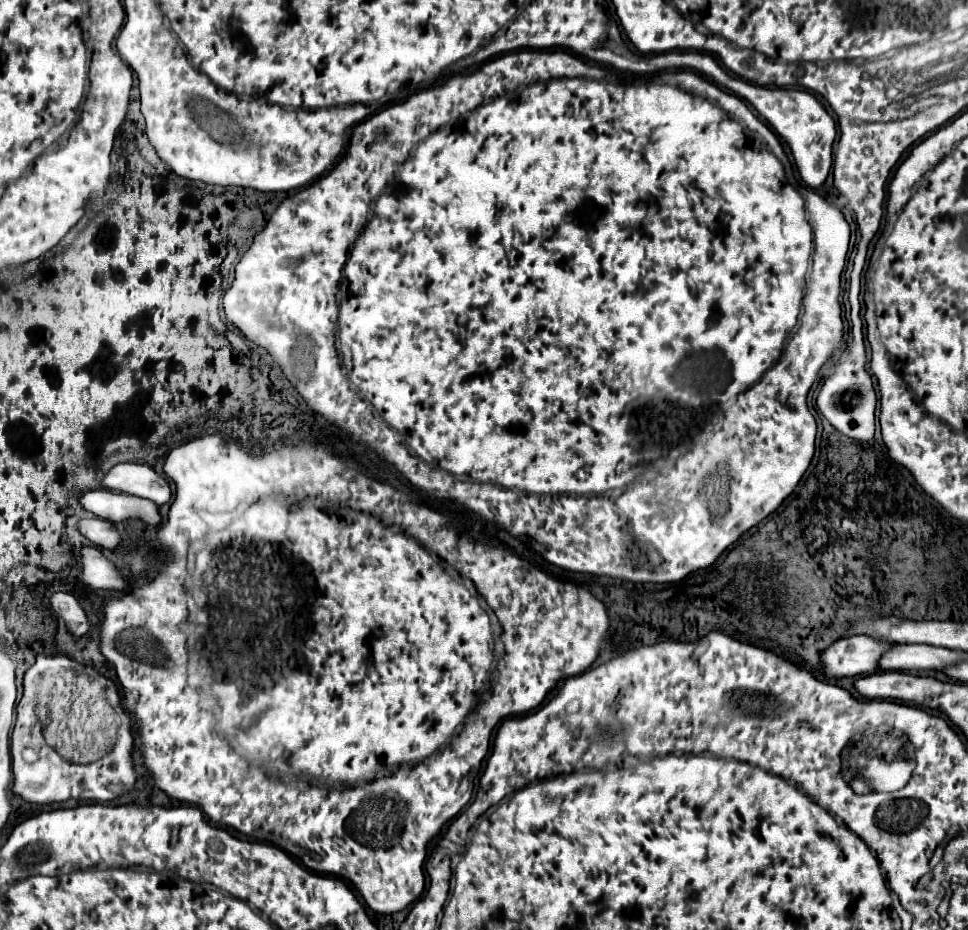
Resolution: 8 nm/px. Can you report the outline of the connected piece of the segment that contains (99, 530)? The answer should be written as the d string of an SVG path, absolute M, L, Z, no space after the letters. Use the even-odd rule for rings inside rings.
M88 518L88 520L80 520L78 522L78 530L84 538L88 538L92 544L100 546L100 548L108 548L108 550L114 550L122 538L120 534L116 532L114 524L110 522L104 522L100 518Z

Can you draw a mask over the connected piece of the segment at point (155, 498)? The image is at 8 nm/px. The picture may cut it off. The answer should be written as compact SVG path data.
M116 464L102 478L102 486L114 492L152 500L158 506L170 500L168 482L146 464Z

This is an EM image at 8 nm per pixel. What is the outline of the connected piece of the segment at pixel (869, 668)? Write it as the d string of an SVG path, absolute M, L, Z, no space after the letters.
M852 636L850 640L836 640L826 648L820 654L820 662L828 678L870 674L876 672L874 660L882 648L890 648L890 644L878 644L878 640L870 640L866 636Z

